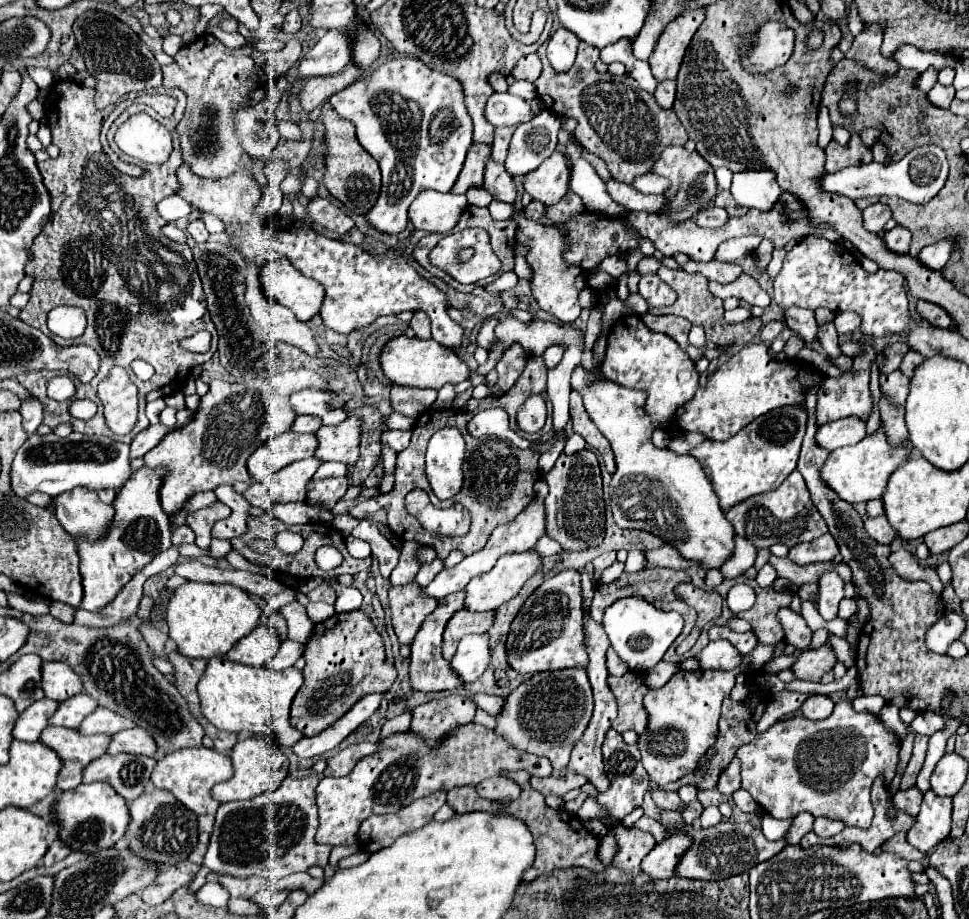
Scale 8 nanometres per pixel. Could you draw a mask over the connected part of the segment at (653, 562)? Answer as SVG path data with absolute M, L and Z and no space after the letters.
M664 545L660 549L654 549L654 551L646 551L646 557L648 557L648 565L646 567L674 567L674 569L684 569L684 567L690 567L690 565L698 565L698 561L684 561L684 557L680 557L680 551L672 545Z

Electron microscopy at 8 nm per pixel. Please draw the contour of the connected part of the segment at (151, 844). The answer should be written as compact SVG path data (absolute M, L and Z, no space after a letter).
M154 787L152 791L144 791L136 801L130 803L130 849L148 859L162 865L174 865L176 861L182 861L190 855L190 851L196 847L198 841L198 823L196 815L186 809L168 789Z

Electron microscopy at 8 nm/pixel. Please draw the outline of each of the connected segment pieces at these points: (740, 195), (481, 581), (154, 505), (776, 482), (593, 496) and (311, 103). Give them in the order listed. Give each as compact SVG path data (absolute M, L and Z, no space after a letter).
M770 169L762 171L740 171L732 179L732 197L742 207L770 209L780 197L782 189L776 183L776 175Z
M536 549L502 555L488 573L474 577L466 585L466 609L470 609L470 611L494 611L494 609L498 609L502 603L506 603L518 595L522 585L540 569L540 563L542 563L542 557L538 555Z
M142 467L138 473L130 477L128 483L118 491L114 499L114 517L108 525L108 531L100 541L84 541L80 537L74 537L78 545L80 555L80 573L82 573L82 585L84 585L84 599L80 603L82 609L88 611L100 611L116 593L124 587L124 583L130 581L130 577L140 571L144 565L148 565L156 553L168 549L170 545L170 529L168 529L168 515L160 507L158 489L162 485L162 477L166 471L158 469L146 469Z
M786 405L780 409L772 409L760 415L758 419L754 419L732 439L706 441L692 451L692 455L700 461L708 481L712 483L720 499L720 507L724 511L744 501L746 497L780 487L782 481L796 469L798 453L808 421L804 409L806 409L804 405Z
M582 449L580 453L560 453L556 465L548 471L550 493L546 497L546 535L558 541L564 551L582 551L598 547L604 541L606 509L602 495L602 477L596 453Z
M352 61L340 73L336 73L336 75L324 75L324 77L306 79L304 87L302 87L300 95L298 95L300 107L306 113L310 113L320 103L324 103L326 99L330 99L334 93L342 91L344 87L348 87L356 79L360 79L360 73L356 73L356 67L352 65Z

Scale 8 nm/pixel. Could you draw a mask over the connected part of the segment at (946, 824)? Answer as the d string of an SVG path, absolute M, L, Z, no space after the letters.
M932 789L924 793L920 813L914 827L906 833L906 841L922 853L932 851L950 835L952 827L952 797L940 797Z

